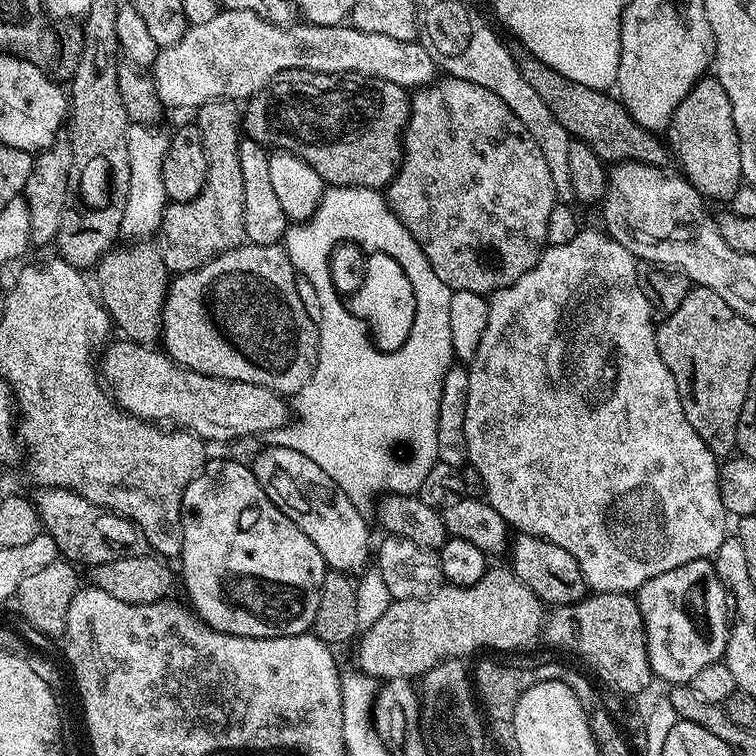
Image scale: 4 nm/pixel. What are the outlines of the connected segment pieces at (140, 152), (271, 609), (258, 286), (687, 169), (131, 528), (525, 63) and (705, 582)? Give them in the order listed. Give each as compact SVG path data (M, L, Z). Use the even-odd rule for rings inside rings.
M129 123L130 194L126 198L126 214L122 218L120 227L125 237L148 238L159 229L164 210L170 203L166 192L166 182L162 180L164 155L168 152L169 139L169 133L167 131L164 133L160 126Z
M209 459L204 465L204 469L197 474L186 486L184 497L182 498L182 510L180 511L180 521L182 522L182 546L178 563L180 563L179 575L184 575L184 586L188 590L188 598L192 602L191 607L205 624L208 624L216 632L225 632L231 636L249 636L250 638L278 638L279 636L297 636L311 629L314 618L318 614L318 602L320 601L320 591L324 581L326 565L318 546L302 534L302 530L262 490L258 478L252 473L251 467L247 463L239 464L236 460L212 460Z
M283 243L278 244L239 244L234 250L223 252L221 256L214 257L201 268L195 268L192 272L179 273L168 285L168 296L164 300L164 315L162 317L162 348L175 364L183 368L194 370L198 374L206 374L223 380L234 382L250 382L258 386L266 386L272 392L279 392L285 398L291 398L310 382L310 378L316 369L316 359L320 353L320 329L318 324L310 320L302 301L298 296L296 279L298 273L290 262L288 252Z
M705 74L701 80L692 87L690 94L678 102L678 106L672 115L670 125L670 148L680 159L679 171L685 180L699 190L700 195L712 200L731 201L732 196L742 187L742 154L738 142L738 130L734 126L734 110L730 110L730 98L726 90L722 90L722 82L716 80L715 75Z
M37 487L35 491L34 503L43 531L52 536L63 559L77 566L91 566L114 562L124 556L142 556L149 551L144 531L134 521L107 508L99 508L94 502L65 488Z
M517 51L515 58L522 70L522 78L526 78L526 82L530 82L530 86L534 86L534 90L541 96L542 102L550 106L550 114L554 114L554 118L558 118L558 122L566 126L569 136L590 145L594 154L598 154L601 160L613 165L625 162L667 165L670 152L665 141L663 144L660 141L663 139L657 133L638 126L638 122L634 122L632 115L625 110L615 95L568 80L527 51Z
M711 559L686 562L686 566L666 570L666 574L658 574L647 580L636 589L634 595L642 614L652 675L657 681L665 680L668 686L691 684L694 674L699 674L706 666L723 661L730 627L730 597Z

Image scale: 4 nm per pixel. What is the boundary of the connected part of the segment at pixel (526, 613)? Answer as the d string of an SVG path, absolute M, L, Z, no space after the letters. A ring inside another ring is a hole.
M489 567L486 574L482 574L482 578L478 578L478 582L474 582L474 586L454 586L445 583L436 592L432 592L429 596L422 598L410 598L409 600L392 600L388 609L382 614L382 618L378 618L373 624L367 625L363 629L362 635L359 637L360 644L360 664L359 671L366 673L367 676L377 678L379 681L393 680L394 678L402 678L403 680L412 680L419 678L424 673L429 672L434 666L438 666L443 660L458 660L468 658L471 652L476 652L479 648L493 648L496 652L512 652L515 648L524 648L532 639L541 635L544 626L544 617L546 615L546 605L543 600L538 599L534 594L534 590L530 590L530 586L526 586L511 570L511 567L496 568Z

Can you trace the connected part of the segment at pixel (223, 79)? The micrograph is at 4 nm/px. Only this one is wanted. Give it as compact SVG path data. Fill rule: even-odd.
M224 8L212 21L191 25L185 31L184 37L174 42L174 46L161 48L155 64L151 65L150 75L156 82L158 98L168 110L172 108L196 110L211 100L244 102L262 91L279 72L290 70L321 72L323 76L351 74L356 78L394 82L409 90L422 88L437 79L438 69L434 58L430 58L424 45L416 40L386 38L386 34L370 34L366 30L338 24L318 26L307 22L299 23L284 25L284 22L263 20L258 14L245 8Z

